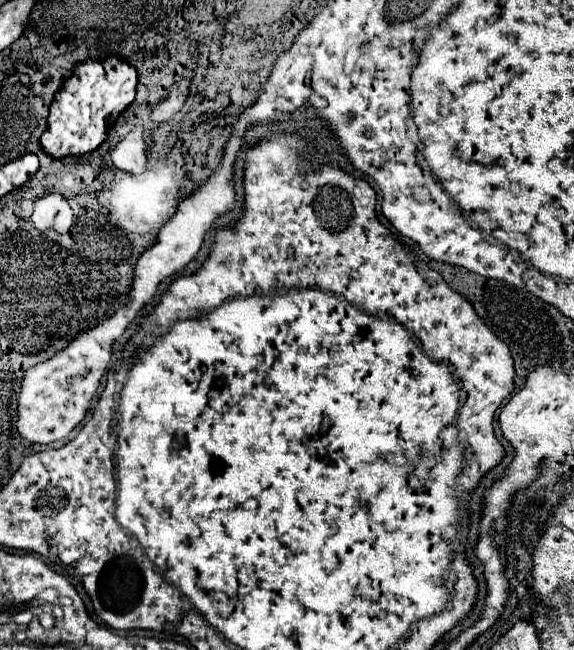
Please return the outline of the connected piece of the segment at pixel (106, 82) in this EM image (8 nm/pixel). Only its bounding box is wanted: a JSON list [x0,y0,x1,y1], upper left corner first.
[40,55,136,157]

